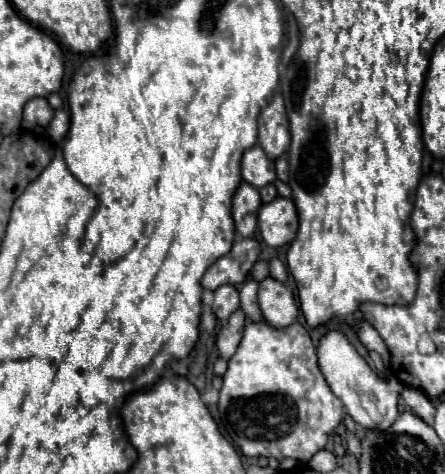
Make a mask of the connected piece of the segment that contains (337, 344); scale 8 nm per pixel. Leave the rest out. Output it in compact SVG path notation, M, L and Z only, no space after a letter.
M329 330L319 338L317 344L317 364L319 370L331 388L331 392L343 402L349 416L363 428L389 428L393 420L399 416L397 400L403 388L403 384L397 378L381 380L367 360L359 356L355 346L349 342L349 338L341 330Z

